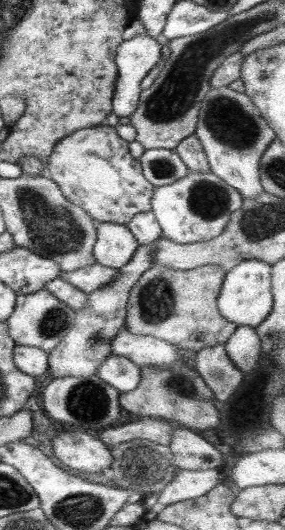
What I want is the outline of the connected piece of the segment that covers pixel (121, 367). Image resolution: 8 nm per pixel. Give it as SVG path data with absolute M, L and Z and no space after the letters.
M125 356L106 357L97 374L105 383L121 393L134 390L141 379L141 368Z

